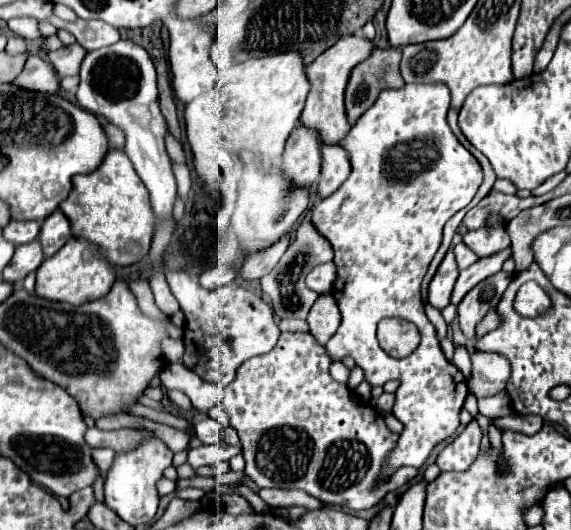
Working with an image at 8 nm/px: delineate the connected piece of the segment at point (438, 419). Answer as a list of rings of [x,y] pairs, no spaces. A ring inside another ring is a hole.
[[[408,83],[402,89],[382,91],[376,103],[356,121],[342,141],[350,155],[350,177],[312,211],[312,225],[332,243],[338,273],[332,295],[342,313],[342,323],[326,343],[330,357],[334,361],[340,361],[346,355],[352,357],[364,369],[368,383],[386,383],[390,379],[400,381],[392,413],[404,423],[404,431],[400,433],[396,449],[386,459],[384,475],[390,475],[402,465],[420,467],[436,443],[450,439],[460,425],[458,415],[468,395],[464,375],[442,355],[440,339],[424,313],[420,297],[422,279],[442,243],[444,223],[456,211],[464,209],[482,185],[480,163],[474,159],[474,155],[470,155],[468,149],[464,149],[464,145],[448,127],[448,107],[450,91],[444,83]],[[384,317],[398,317],[418,327],[422,341],[414,353],[404,359],[394,359],[380,349],[376,341],[376,325]]]

